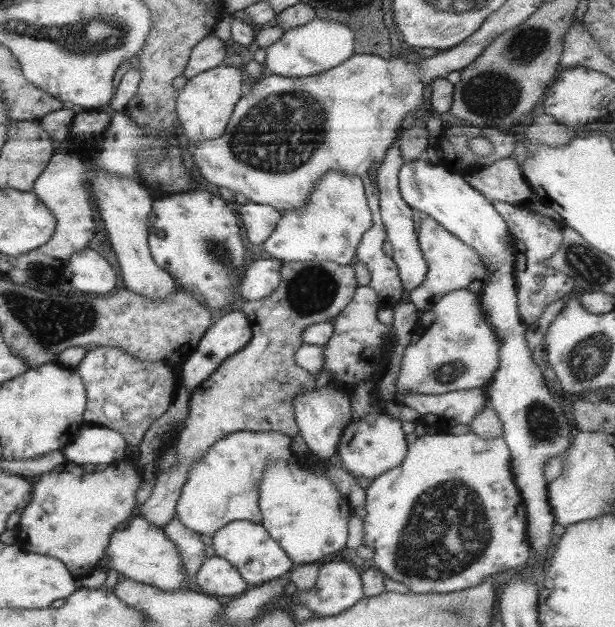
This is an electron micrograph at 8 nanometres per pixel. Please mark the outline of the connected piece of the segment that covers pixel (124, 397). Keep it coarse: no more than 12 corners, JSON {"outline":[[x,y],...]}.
{"outline":[[119,347],[86,351],[86,423],[138,446],[180,374]]}

